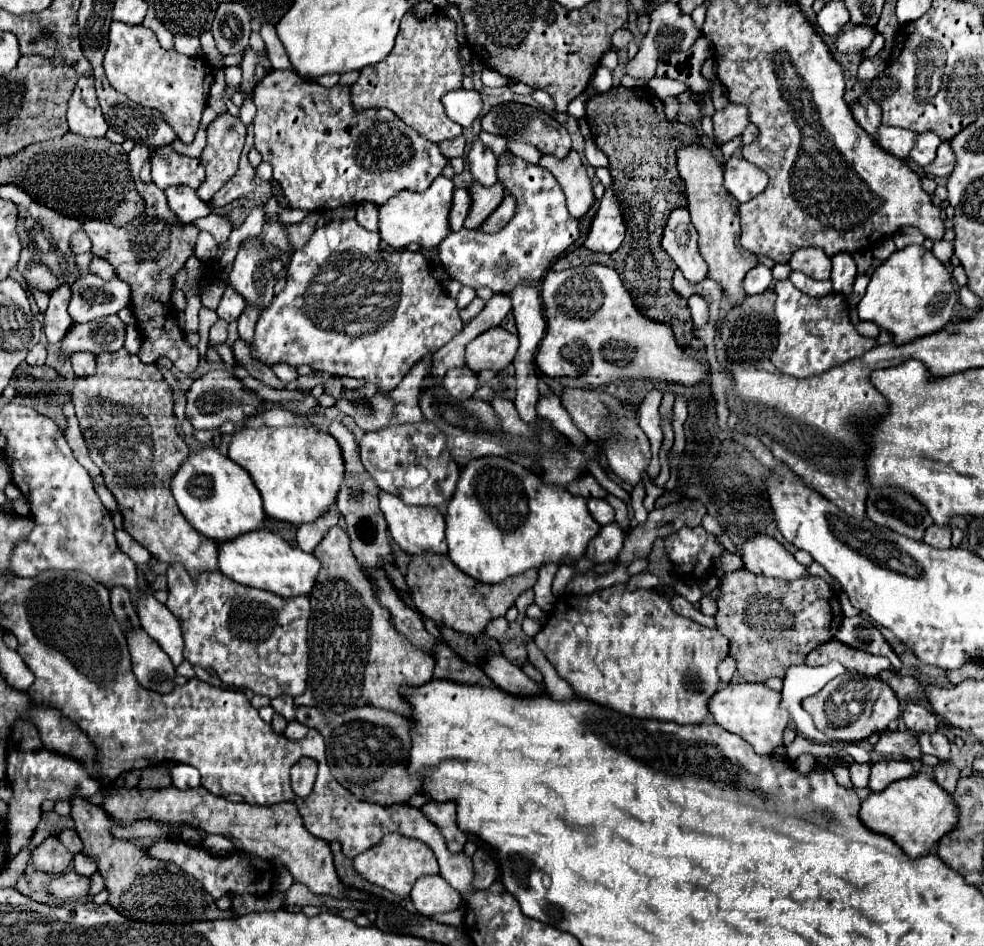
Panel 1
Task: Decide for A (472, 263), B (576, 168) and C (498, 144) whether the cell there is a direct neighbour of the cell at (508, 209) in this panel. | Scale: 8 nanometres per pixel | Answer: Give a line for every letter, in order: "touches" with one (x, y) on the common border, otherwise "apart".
A: touches (508, 221)
B: apart
C: apart

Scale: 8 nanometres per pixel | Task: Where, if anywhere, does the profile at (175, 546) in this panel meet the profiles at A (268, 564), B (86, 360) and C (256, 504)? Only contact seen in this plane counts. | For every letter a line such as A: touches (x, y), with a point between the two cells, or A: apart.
A: touches (218, 557)
B: touches (91, 374)
C: touches (180, 509)

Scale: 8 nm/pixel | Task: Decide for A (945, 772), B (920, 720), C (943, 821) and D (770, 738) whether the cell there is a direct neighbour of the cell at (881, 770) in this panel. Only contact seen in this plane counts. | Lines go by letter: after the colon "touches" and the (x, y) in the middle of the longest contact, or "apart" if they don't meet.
A: apart
B: apart
C: touches (894, 782)
D: apart

